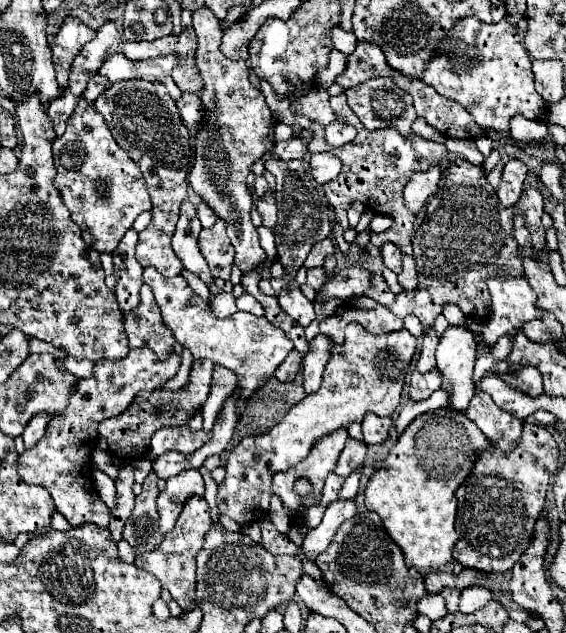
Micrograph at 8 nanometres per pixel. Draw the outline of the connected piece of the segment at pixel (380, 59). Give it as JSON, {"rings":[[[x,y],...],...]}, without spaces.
{"rings":[[[359,41],[355,51],[349,55],[349,65],[337,83],[345,89],[357,87],[359,83],[373,79],[373,77],[393,77],[393,69],[385,65],[385,55],[377,45],[369,45],[367,41]]]}

